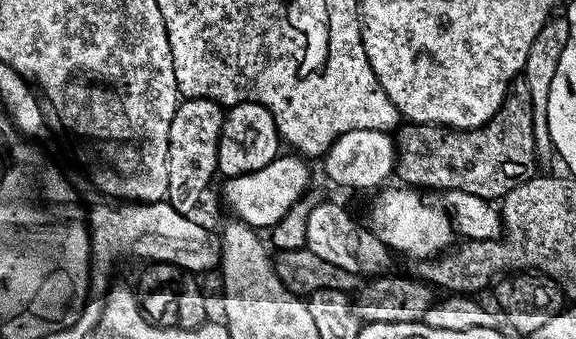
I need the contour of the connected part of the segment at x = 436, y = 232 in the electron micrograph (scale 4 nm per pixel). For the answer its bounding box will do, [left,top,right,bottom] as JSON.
[367,185,454,261]

